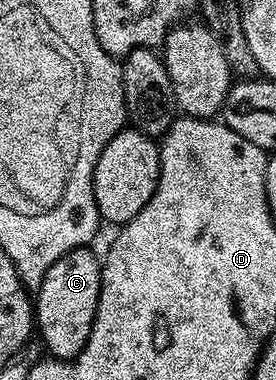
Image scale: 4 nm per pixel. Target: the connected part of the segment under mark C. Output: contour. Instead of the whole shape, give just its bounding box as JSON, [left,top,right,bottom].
[35,246,102,359]

